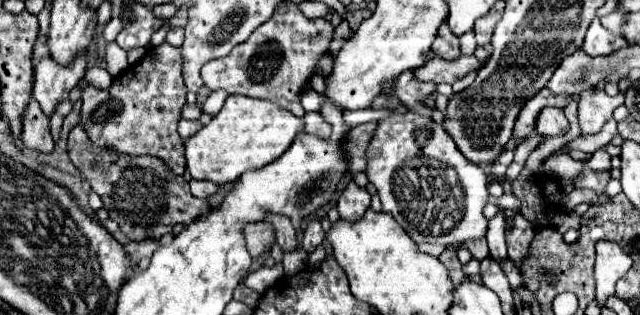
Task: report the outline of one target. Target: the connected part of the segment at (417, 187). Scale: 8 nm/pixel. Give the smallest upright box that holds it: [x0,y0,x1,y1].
[365,111,489,245]

